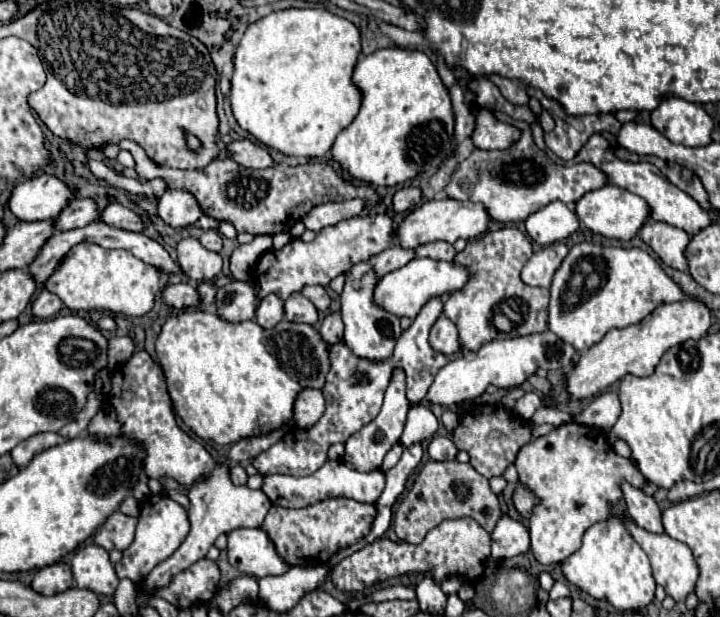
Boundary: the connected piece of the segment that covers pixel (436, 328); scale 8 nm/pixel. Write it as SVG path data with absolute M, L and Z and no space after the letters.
M440 316L438 322L432 326L430 346L434 346L434 350L438 350L444 356L450 356L452 352L460 350L458 330L456 330L454 322L450 322L446 316Z

